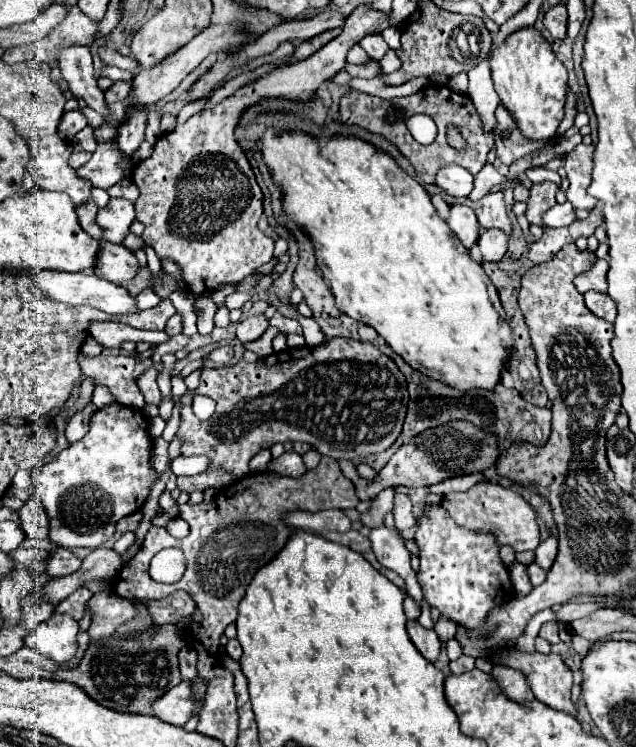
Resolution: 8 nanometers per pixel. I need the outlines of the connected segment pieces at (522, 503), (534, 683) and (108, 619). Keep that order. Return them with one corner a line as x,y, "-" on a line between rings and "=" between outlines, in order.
479,483
465,493
451,493
443,497
443,507
447,507
457,525
485,533
493,531
499,545
511,545
515,551
535,551
541,541
533,507
519,493
505,489
499,483
=
509,649
509,651
503,651
503,653
497,653
497,657
492,659
494,664
507,665
507,667
513,667
517,671
521,671
535,695
537,701
553,707
553,709
559,709
559,711
565,711
569,715
575,715
575,705
571,703
571,685
573,685
573,677
571,677
571,669
563,663
563,659
559,655
543,655
543,653
523,653
519,649
=
95,593
89,599
89,609
93,611
93,621
89,627
91,639
109,637
115,631
115,625
137,617
137,607
113,593

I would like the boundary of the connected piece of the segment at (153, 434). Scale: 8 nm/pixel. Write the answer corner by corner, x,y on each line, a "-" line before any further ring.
161,417
149,419
149,437
151,437
151,441
157,441
161,437
163,429
165,429
165,421

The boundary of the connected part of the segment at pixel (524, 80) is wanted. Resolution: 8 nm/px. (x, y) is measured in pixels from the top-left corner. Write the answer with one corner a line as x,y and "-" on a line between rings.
537,29
513,33
491,57
491,73
501,103
515,119
521,135
533,141
551,141
565,117
567,69
551,51
551,45

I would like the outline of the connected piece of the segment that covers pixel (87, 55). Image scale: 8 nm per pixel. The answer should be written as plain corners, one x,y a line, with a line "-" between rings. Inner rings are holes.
69,47
59,55
59,69
75,97
83,99
99,115
109,115
104,92
99,89
93,71
93,55
87,47

